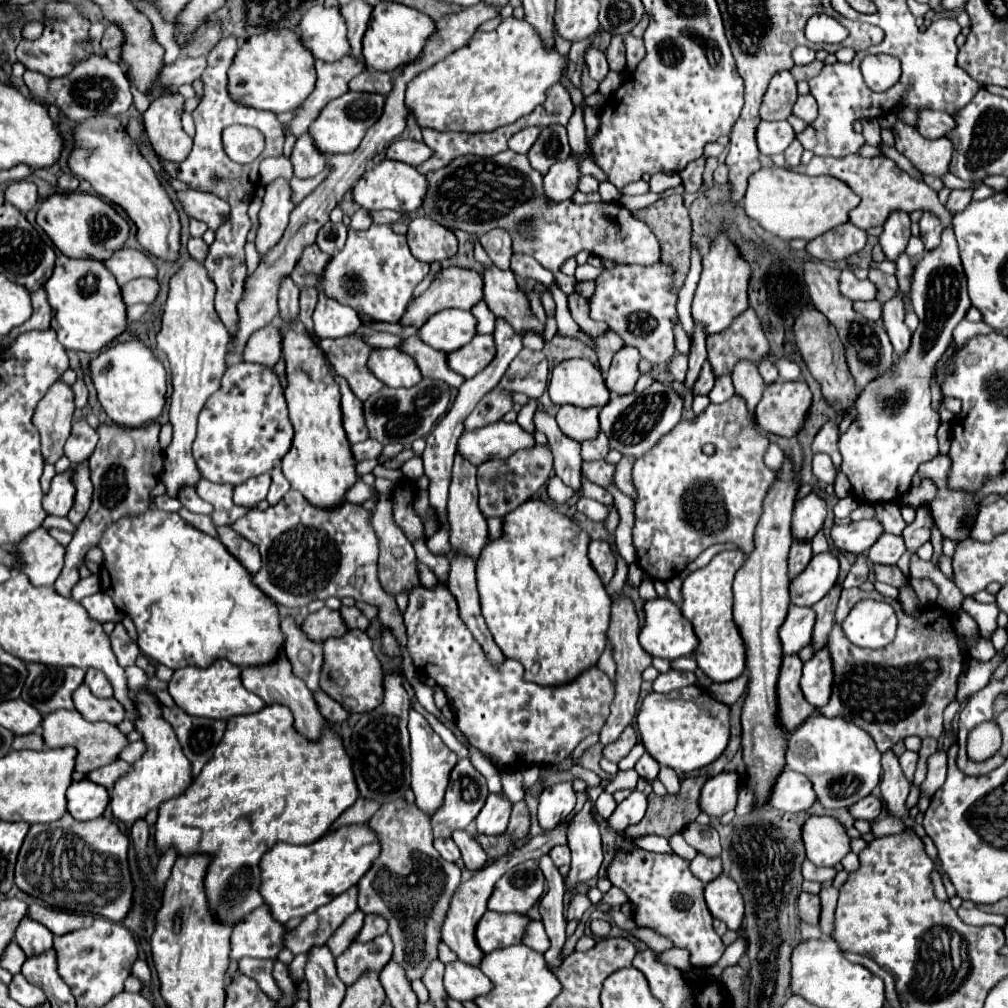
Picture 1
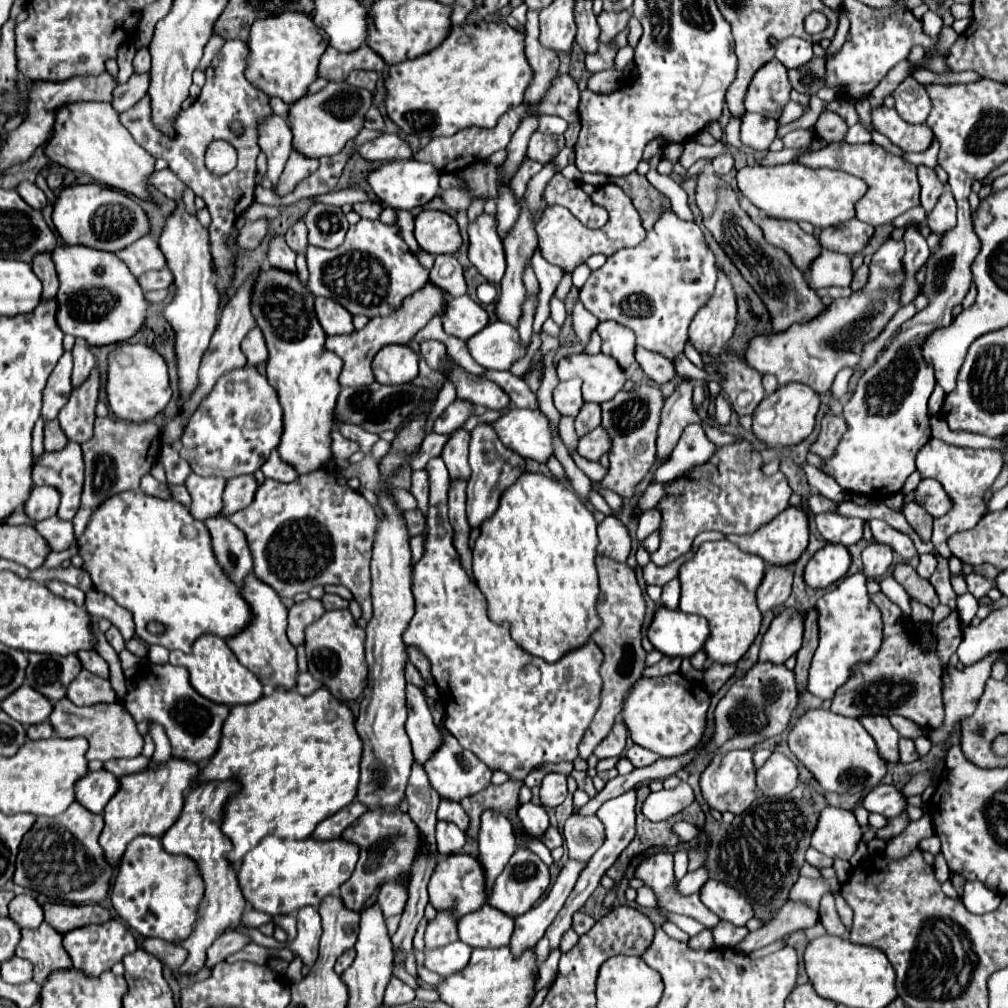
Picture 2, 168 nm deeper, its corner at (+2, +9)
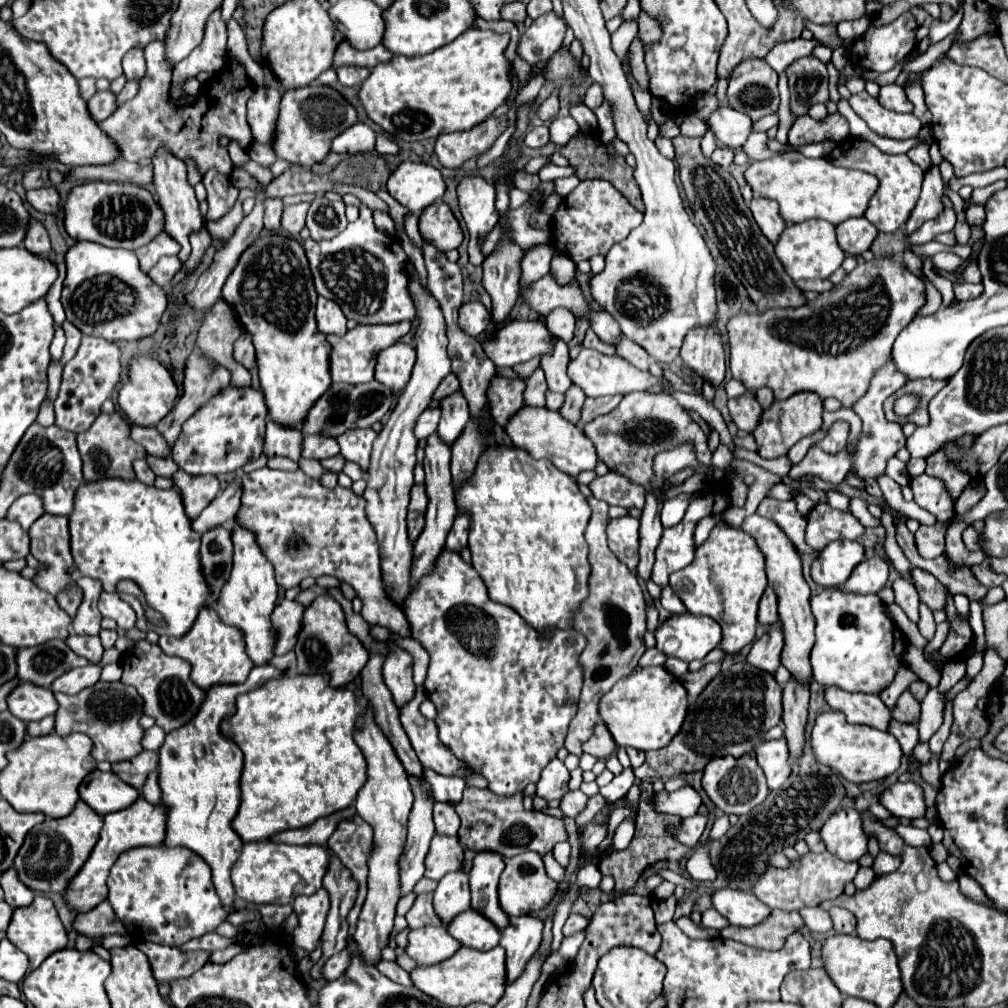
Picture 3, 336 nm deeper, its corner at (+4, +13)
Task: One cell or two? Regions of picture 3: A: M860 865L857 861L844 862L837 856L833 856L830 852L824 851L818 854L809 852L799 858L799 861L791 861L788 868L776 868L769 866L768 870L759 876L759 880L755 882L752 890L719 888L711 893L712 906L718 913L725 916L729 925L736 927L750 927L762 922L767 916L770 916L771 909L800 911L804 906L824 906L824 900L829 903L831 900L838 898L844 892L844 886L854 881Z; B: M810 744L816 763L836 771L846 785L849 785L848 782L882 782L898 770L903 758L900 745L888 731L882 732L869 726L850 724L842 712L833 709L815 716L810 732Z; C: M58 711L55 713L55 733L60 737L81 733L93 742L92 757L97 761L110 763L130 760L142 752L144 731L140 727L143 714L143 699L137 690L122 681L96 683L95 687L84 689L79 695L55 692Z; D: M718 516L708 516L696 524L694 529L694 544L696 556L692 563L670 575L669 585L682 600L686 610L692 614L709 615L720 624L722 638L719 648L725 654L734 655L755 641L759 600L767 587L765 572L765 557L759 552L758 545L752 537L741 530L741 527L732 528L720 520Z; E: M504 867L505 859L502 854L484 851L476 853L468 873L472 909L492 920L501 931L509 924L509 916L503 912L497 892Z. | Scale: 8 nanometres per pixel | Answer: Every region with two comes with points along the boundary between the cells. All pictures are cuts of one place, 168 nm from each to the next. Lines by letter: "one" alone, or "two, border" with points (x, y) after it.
A: two, border (752, 890), (761, 901), (771, 908)
B: one
C: one
D: two, border (720, 521), (711, 529), (707, 537), (697, 548)
E: one

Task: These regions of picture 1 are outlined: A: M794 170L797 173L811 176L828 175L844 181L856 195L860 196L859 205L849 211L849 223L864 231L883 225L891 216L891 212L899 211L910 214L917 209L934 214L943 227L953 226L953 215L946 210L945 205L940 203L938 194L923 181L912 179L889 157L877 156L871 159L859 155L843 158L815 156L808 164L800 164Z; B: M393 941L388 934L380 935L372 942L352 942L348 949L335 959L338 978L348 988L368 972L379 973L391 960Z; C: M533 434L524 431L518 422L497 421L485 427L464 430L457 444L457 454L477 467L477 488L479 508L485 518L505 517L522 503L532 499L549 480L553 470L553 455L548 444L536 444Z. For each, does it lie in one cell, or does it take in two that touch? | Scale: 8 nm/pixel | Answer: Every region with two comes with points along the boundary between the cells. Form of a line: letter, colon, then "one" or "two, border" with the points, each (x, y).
A: one
B: one
C: two, border (535, 444), (513, 452), (506, 459), (492, 457), (477, 468)

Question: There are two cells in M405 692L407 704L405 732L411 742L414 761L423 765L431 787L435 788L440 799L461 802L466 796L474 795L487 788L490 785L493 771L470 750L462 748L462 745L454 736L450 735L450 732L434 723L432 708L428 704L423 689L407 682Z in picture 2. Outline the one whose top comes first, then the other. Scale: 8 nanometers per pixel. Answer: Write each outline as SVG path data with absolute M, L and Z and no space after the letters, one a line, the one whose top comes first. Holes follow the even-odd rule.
M407 682L405 692L407 704L405 732L411 742L414 761L425 765L430 755L442 745L442 735L434 723L432 708L423 689Z
M437 726L442 735L442 745L430 755L430 759L426 760L423 765L426 775L429 778L431 787L438 792L440 799L453 800L461 802L466 796L474 795L481 792L482 789L490 785L493 771L482 763L475 754L472 754L467 748L462 748L458 740L445 731L445 728Z

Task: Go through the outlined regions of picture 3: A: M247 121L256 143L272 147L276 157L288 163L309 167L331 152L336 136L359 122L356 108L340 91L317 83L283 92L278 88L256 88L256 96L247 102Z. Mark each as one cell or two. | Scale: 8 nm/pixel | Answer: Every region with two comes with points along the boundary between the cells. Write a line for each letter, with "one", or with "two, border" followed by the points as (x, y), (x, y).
A: two, border (282, 92), (279, 102), (278, 120), (276, 122), (275, 140), (271, 146)

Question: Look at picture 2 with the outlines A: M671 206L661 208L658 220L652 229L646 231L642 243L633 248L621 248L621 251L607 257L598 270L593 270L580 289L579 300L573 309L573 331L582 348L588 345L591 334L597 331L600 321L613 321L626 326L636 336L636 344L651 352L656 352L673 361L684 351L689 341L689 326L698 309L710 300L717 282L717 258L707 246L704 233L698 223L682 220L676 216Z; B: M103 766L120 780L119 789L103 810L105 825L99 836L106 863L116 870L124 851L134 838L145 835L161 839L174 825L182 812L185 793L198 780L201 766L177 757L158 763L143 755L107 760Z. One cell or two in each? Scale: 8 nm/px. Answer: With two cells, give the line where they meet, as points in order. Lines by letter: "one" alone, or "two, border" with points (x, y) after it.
A: two, border (578, 300), (589, 311), (600, 320)
B: two, border (151, 761), (141, 771), (123, 775), (119, 779)

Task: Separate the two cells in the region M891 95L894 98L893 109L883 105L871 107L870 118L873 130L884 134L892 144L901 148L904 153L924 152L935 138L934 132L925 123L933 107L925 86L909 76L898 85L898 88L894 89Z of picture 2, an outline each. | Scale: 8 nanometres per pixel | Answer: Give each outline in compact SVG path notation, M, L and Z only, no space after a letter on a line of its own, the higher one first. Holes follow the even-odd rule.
M909 76L894 89L891 95L894 98L893 110L897 110L903 120L910 124L926 122L933 106L923 84Z
M871 107L870 118L873 130L884 134L892 144L904 153L924 152L935 138L934 132L926 123L910 124L899 116L897 110L884 107Z

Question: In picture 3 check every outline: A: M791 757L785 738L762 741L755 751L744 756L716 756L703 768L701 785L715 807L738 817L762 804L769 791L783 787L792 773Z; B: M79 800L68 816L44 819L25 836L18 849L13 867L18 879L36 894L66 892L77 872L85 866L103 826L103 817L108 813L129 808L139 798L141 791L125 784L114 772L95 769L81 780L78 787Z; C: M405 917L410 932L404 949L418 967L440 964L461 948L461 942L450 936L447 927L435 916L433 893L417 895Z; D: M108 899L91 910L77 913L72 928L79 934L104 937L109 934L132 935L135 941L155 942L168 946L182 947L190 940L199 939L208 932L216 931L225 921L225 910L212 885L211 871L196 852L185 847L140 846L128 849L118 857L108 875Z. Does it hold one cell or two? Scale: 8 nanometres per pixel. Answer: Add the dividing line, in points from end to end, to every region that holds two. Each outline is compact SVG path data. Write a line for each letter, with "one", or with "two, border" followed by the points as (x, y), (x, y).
A: two, border (755, 751), (757, 764), (763, 772), (769, 790)
B: two, border (79, 800), (81, 799), (94, 811), (103, 816)
C: two, border (441, 925), (426, 925), (410, 929)
D: two, border (108, 899), (108, 903), (115, 915), (129, 934)

